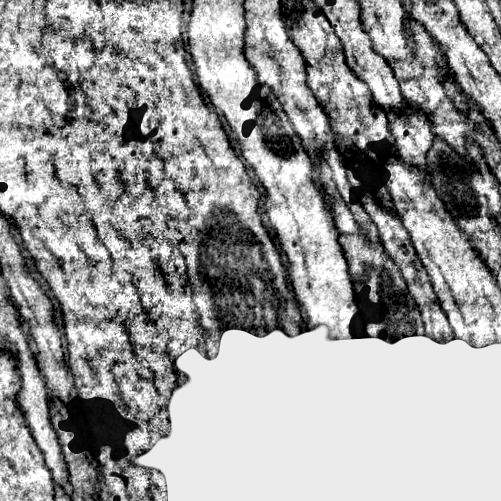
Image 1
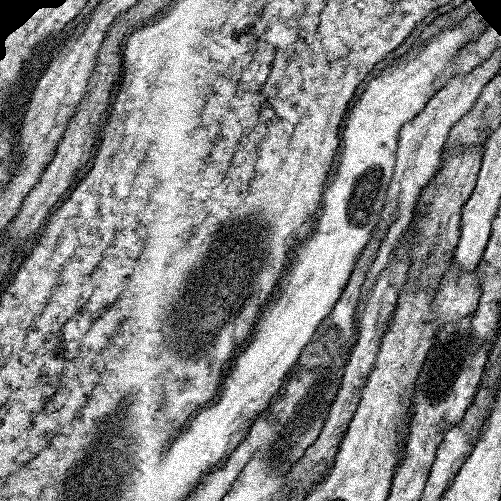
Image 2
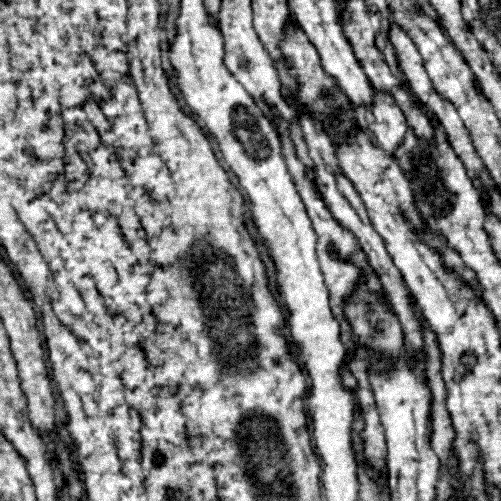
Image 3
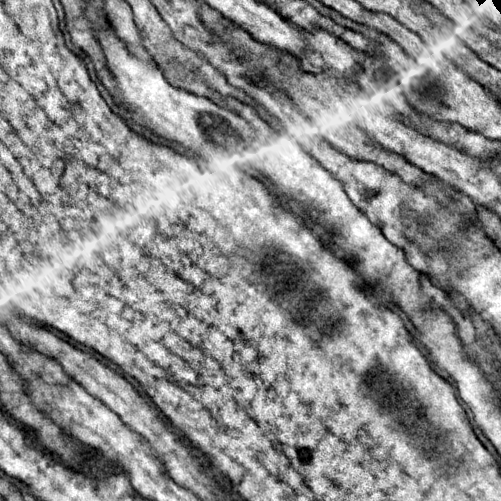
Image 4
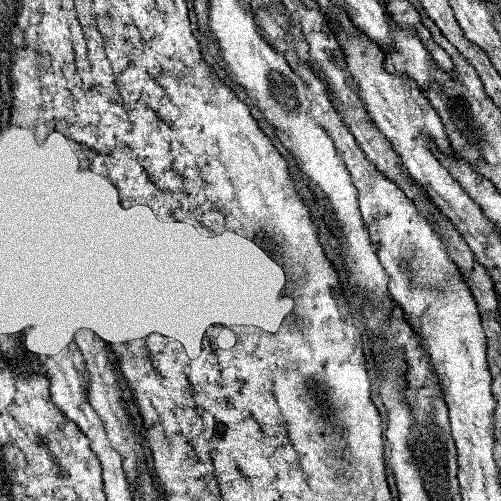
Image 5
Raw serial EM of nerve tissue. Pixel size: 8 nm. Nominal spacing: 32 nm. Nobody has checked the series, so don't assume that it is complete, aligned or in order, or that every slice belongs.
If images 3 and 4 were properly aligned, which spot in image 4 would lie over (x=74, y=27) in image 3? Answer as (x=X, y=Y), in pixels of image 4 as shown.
(x=17, y=118)

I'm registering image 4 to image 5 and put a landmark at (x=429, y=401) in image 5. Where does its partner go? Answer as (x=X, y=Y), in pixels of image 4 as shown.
(x=487, y=349)

